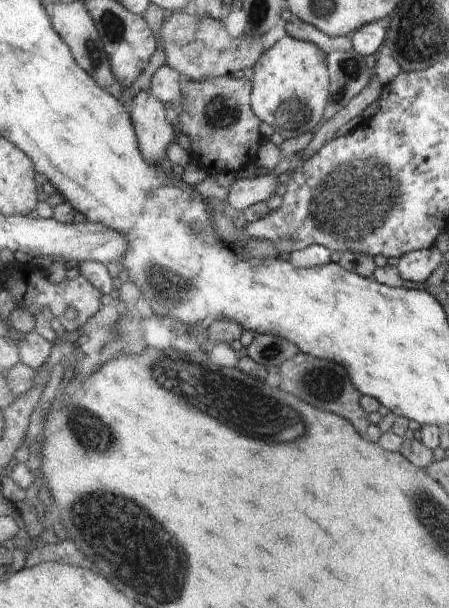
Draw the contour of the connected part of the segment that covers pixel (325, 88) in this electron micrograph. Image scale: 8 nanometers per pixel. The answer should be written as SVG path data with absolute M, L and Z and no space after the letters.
M282 37L256 60L252 77L252 111L284 140L310 133L324 115L330 93L327 54L313 43Z

